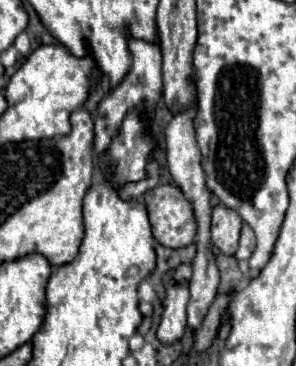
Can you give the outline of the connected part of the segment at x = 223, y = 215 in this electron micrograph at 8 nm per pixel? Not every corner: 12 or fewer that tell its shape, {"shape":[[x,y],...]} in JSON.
{"shape":[[224,204],[212,210],[212,242],[234,256],[240,214]]}

